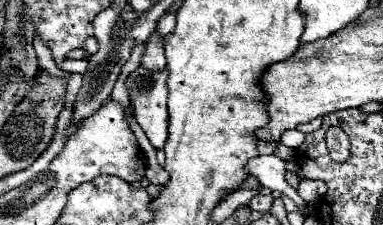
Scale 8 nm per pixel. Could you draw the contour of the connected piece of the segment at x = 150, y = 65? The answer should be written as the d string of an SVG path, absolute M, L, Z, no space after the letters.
M153 34L147 40L147 50L141 58L141 66L147 70L159 70L165 66L165 56L163 56L163 38Z

